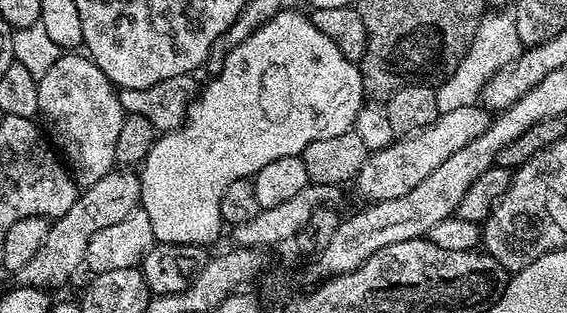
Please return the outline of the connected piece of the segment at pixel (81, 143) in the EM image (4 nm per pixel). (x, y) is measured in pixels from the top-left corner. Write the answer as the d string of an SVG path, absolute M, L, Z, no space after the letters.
M64 52L38 78L38 112L51 124L51 129L55 132L54 144L63 148L62 156L73 170L76 186L88 187L116 168L117 135L121 135L121 123L125 114L116 86L111 84L111 80L103 74L101 67L95 65L90 56L80 53Z

